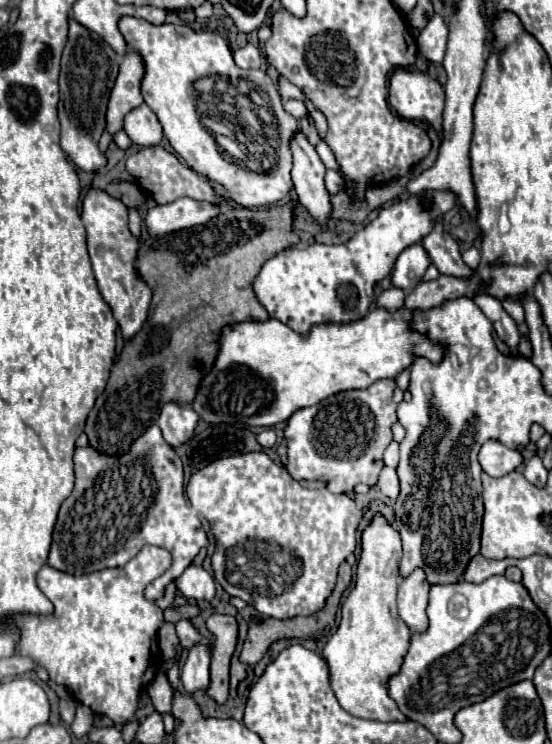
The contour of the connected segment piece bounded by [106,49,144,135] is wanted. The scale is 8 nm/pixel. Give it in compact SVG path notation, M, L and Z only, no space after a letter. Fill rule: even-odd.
M136 49L128 51L126 57L120 63L120 73L116 79L116 85L112 89L110 101L108 101L108 131L114 135L122 129L122 119L132 109L140 107L144 103L140 93L140 81L144 79L144 61Z

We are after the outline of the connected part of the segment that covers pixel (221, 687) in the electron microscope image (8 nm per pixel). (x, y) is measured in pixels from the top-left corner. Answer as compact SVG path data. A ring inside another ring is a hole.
M212 615L206 621L208 631L216 637L212 651L212 683L208 687L208 695L216 703L224 703L228 699L228 683L230 683L230 659L238 643L238 623L228 615Z

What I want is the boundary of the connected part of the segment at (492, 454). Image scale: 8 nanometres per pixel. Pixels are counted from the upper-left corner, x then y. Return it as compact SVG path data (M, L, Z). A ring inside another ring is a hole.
M486 441L478 453L478 461L490 477L502 477L522 465L522 455L500 441Z

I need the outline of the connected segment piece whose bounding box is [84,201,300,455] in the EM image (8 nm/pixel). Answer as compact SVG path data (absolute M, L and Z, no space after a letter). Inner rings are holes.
M296 201L260 209L222 207L218 215L204 225L160 237L148 237L142 241L136 267L138 273L146 279L146 283L152 287L154 297L150 303L148 321L144 323L142 331L124 345L120 359L114 363L110 371L110 379L106 383L104 393L96 399L96 405L86 419L84 431L94 449L106 455L126 453L132 441L154 423L164 403L176 401L186 405L194 401L200 381L216 361L222 327L240 321L268 319L266 309L260 305L260 301L256 301L252 283L266 259L274 257L276 251L292 247L300 241L300 237L292 231L292 223L296 219L294 209Z

